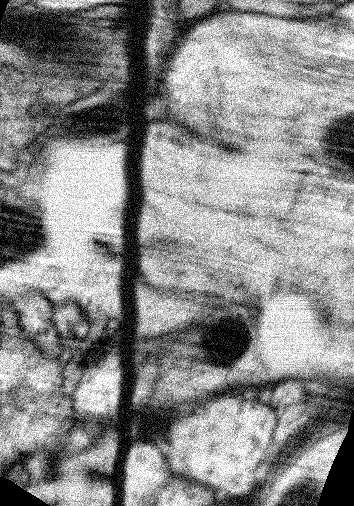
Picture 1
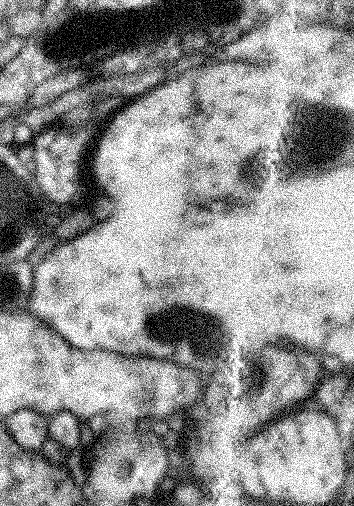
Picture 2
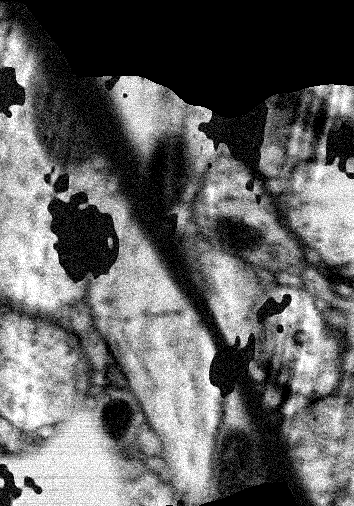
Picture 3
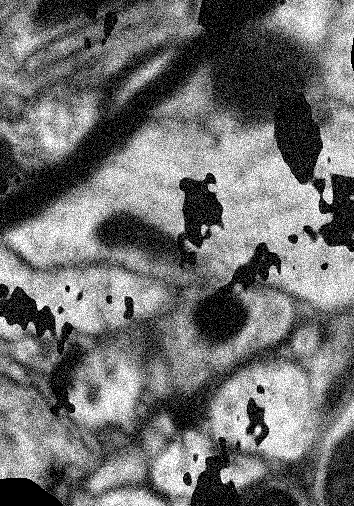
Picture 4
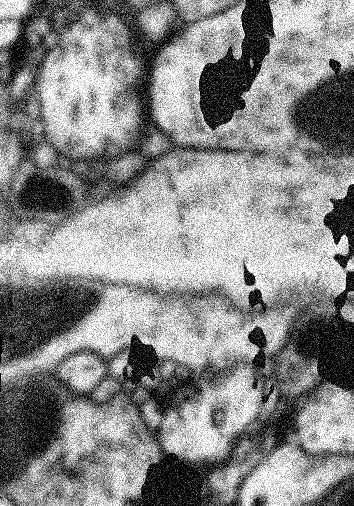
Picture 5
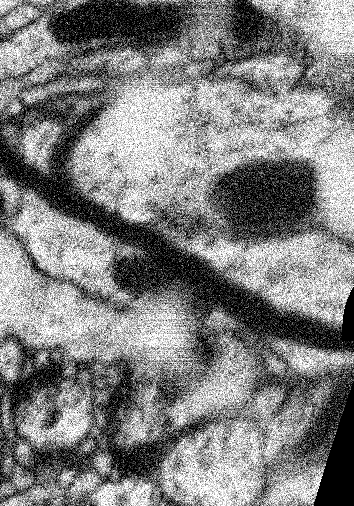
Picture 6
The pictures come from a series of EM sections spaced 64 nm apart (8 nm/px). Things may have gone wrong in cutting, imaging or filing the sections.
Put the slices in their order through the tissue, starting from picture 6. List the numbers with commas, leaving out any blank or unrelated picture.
6, 2, 4, 1, 5, 3

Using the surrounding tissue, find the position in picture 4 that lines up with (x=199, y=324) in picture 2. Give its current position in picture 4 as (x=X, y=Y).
(x=156, y=239)

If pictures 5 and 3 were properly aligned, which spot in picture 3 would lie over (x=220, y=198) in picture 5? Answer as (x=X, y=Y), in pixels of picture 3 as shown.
(x=147, y=265)

